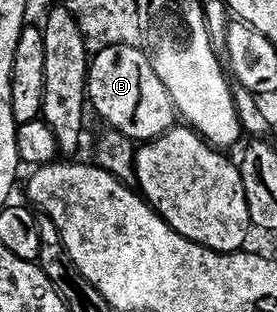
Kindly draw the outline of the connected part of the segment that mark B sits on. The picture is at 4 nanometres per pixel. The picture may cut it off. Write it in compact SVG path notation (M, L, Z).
M112 44L97 49L88 60L86 95L93 115L95 112L106 126L124 134L132 142L155 140L175 127L176 109L172 98L164 82L156 78L156 70L152 70L142 48Z

